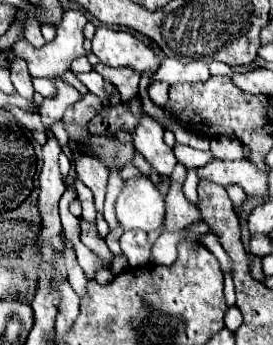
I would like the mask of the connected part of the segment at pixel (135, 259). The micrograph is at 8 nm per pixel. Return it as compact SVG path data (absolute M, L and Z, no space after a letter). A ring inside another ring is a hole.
M125 231L121 235L121 249L123 255L129 259L131 267L141 267L147 265L151 259L151 245L147 241L147 233L145 231Z

